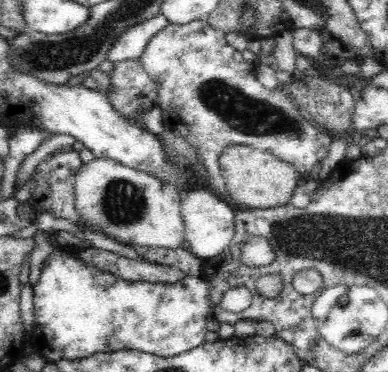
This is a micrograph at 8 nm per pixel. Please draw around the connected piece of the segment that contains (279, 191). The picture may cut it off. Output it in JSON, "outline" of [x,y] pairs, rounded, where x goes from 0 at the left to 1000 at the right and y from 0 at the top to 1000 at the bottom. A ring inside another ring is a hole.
{"outline":[[[639,390],[582,395],[564,419],[570,478],[593,532],[608,548],[634,548],[639,562],[711,559],[742,548],[768,500],[771,465],[701,411]]]}

